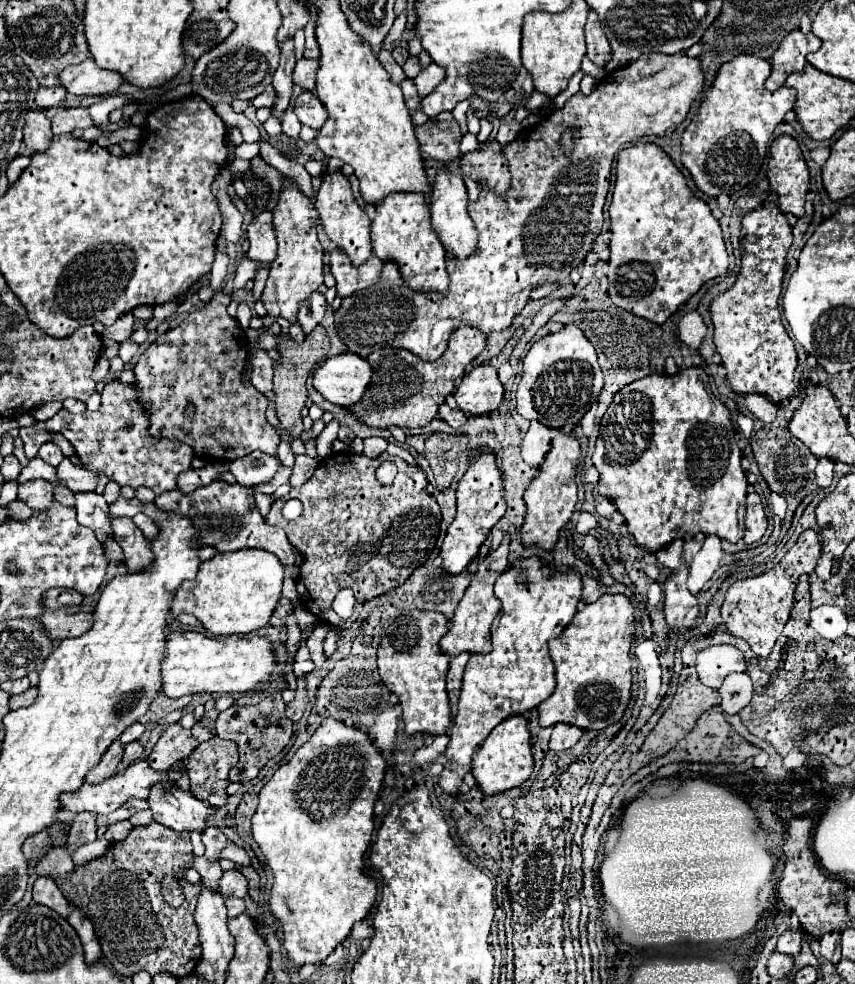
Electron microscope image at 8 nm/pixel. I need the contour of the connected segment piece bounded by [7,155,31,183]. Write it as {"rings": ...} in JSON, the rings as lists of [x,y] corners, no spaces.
{"rings":[[[19,155],[19,157],[15,157],[15,159],[9,163],[9,167],[7,167],[7,177],[9,177],[11,183],[17,181],[17,177],[23,173],[23,169],[29,165],[29,161],[31,161],[29,157]]]}

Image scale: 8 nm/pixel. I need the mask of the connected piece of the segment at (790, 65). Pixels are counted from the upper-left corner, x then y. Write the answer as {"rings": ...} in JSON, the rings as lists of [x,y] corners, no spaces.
{"rings":[[[799,29],[787,33],[779,45],[779,49],[773,53],[771,57],[771,75],[765,81],[765,87],[769,91],[775,91],[779,87],[785,85],[785,79],[791,73],[801,73],[805,63],[807,63],[807,55],[817,51],[821,47],[821,39],[817,39],[813,33],[801,33]]]}

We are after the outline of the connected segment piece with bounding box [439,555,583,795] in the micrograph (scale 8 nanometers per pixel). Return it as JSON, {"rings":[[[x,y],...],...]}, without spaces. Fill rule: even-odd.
{"rings":[[[537,555],[515,559],[513,565],[497,577],[495,595],[501,601],[501,613],[491,627],[491,653],[471,655],[463,673],[459,711],[453,721],[451,741],[445,751],[445,769],[439,787],[453,795],[463,777],[471,771],[471,757],[491,729],[513,713],[523,713],[545,701],[555,687],[555,667],[547,643],[559,637],[571,623],[581,601],[583,579],[577,569],[549,569]]]}

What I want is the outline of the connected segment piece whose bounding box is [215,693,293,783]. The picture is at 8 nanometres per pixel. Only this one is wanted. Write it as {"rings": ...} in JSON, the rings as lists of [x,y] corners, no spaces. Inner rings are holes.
{"rings":[[[275,693],[257,705],[231,705],[227,711],[219,713],[215,735],[221,739],[235,741],[239,747],[239,761],[229,771],[229,779],[235,783],[249,783],[257,777],[257,773],[269,759],[273,759],[277,753],[281,753],[281,749],[289,745],[293,735],[293,723],[285,717],[285,703],[281,695]]]}

